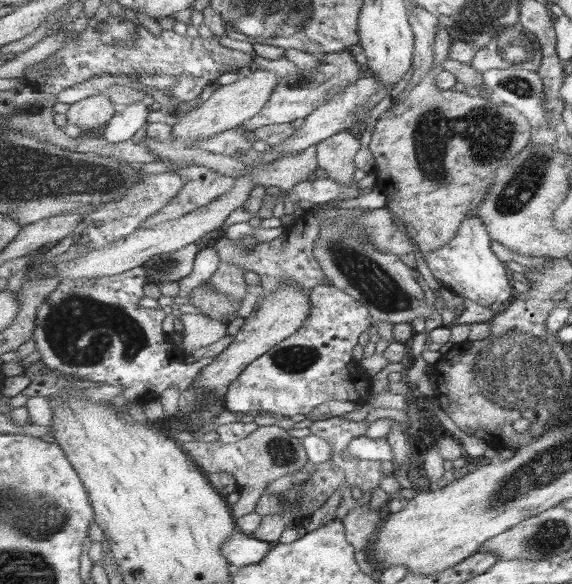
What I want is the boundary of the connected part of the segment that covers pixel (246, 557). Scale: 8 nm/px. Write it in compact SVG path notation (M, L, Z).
M241 530L233 533L229 541L223 543L223 555L234 568L257 565L271 552L274 543L265 542Z

